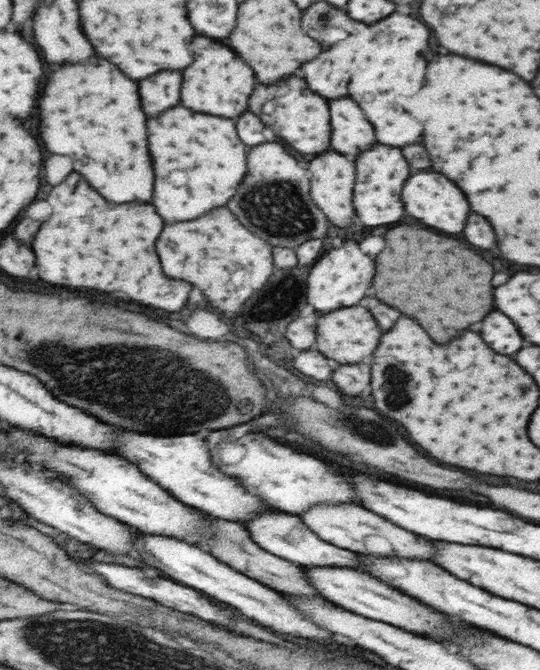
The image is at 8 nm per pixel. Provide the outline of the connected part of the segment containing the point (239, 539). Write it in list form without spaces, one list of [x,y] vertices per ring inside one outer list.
[[[211,518],[211,524],[213,524],[213,540],[209,540],[209,552],[213,556],[217,556],[219,560],[227,562],[231,568],[237,568],[241,570],[243,574],[251,576],[253,580],[269,586],[271,590],[277,590],[277,592],[285,592],[285,594],[293,594],[293,596],[311,596],[311,598],[321,598],[321,602],[325,602],[325,598],[321,594],[317,594],[317,590],[313,586],[309,586],[305,574],[301,572],[299,566],[287,562],[287,560],[281,560],[273,554],[267,554],[265,550],[257,548],[253,542],[251,542],[251,536],[249,536],[249,530],[245,530],[243,524],[237,524],[237,522],[229,522],[229,520],[217,520],[217,518]]]

